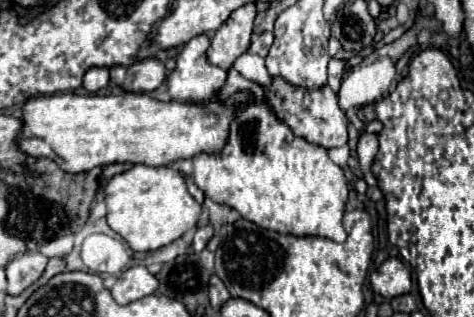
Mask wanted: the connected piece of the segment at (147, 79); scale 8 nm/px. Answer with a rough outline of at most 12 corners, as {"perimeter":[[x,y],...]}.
{"perimeter":[[157,58],[111,68],[111,80],[127,92],[153,92],[165,82]]}

